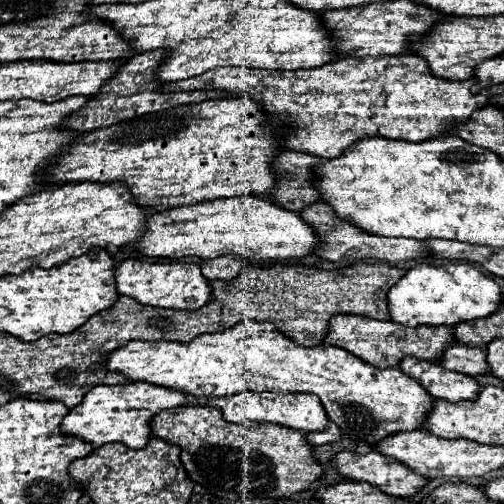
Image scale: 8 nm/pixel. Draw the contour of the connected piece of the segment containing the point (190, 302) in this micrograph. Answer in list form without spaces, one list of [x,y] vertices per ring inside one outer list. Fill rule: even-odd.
[[[124,259],[114,269],[116,289],[120,295],[132,297],[142,305],[152,307],[170,307],[170,309],[200,309],[210,299],[208,281],[202,277],[196,263],[148,263],[140,259]]]

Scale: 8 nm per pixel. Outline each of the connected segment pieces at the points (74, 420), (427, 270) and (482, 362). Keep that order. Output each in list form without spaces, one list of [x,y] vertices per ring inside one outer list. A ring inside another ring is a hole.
[[[124,383],[124,385],[98,385],[92,387],[80,405],[72,407],[70,413],[64,417],[60,429],[64,435],[80,437],[82,441],[90,443],[94,449],[102,447],[104,443],[124,443],[130,449],[140,449],[148,443],[150,425],[148,421],[162,409],[178,407],[186,403],[186,395],[180,391],[172,391],[168,387],[158,387],[150,383]]]
[[[420,263],[408,269],[408,273],[388,291],[390,321],[418,327],[418,325],[456,325],[460,321],[480,319],[494,313],[502,301],[500,285],[482,275],[478,267],[468,263],[430,265]]]
[[[452,343],[444,349],[442,357],[436,361],[450,371],[458,371],[464,375],[484,375],[488,373],[486,351],[480,347],[468,347],[462,343]]]

